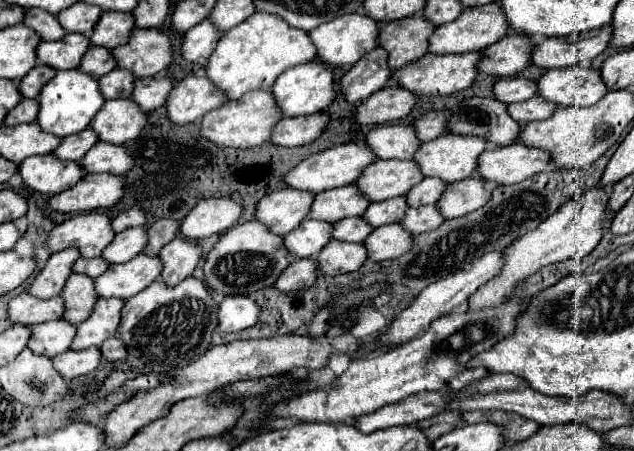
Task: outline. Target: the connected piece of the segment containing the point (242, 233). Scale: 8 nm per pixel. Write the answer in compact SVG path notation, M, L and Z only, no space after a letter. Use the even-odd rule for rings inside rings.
M249 221L225 231L205 261L205 279L211 289L225 295L251 295L259 289L271 287L277 277L291 263L291 253L283 245L283 237L271 233L263 223ZM217 267L217 273L215 273Z

